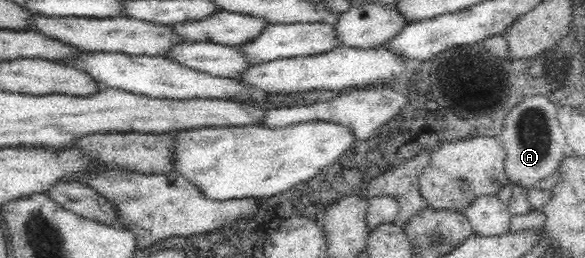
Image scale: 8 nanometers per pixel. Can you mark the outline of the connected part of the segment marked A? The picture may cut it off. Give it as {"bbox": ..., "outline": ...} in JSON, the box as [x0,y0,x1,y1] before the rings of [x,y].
{"bbox":[498,96,567,190],"outline":[[[535,96],[519,102],[506,116],[498,136],[501,149],[505,150],[503,170],[509,183],[525,189],[539,190],[539,181],[557,173],[563,158],[567,156],[564,132],[558,123],[557,106],[547,97]]]}

